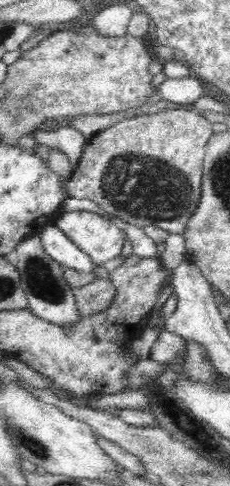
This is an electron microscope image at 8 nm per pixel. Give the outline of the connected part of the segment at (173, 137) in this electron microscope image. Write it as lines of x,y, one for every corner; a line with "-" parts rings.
164,110
122,119
87,140
80,161
65,185
65,189
68,189
67,197
90,199
108,214
128,224
141,228
152,225
167,232
182,234
199,205
205,145
213,134
212,125
194,110

